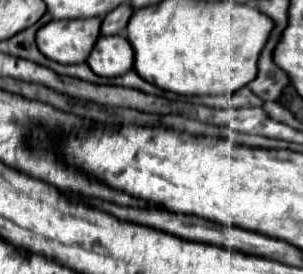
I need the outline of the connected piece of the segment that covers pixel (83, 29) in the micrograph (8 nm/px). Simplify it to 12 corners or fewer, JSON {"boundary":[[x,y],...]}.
{"boundary":[[100,18],[50,20],[40,52],[60,64],[86,62]]}

